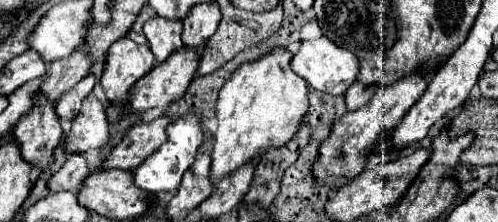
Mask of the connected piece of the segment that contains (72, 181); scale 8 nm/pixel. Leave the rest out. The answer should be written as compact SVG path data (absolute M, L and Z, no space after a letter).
M73 155L63 163L63 167L53 177L49 177L47 189L49 191L73 191L75 193L87 175L89 175L89 171L87 171L85 157Z

